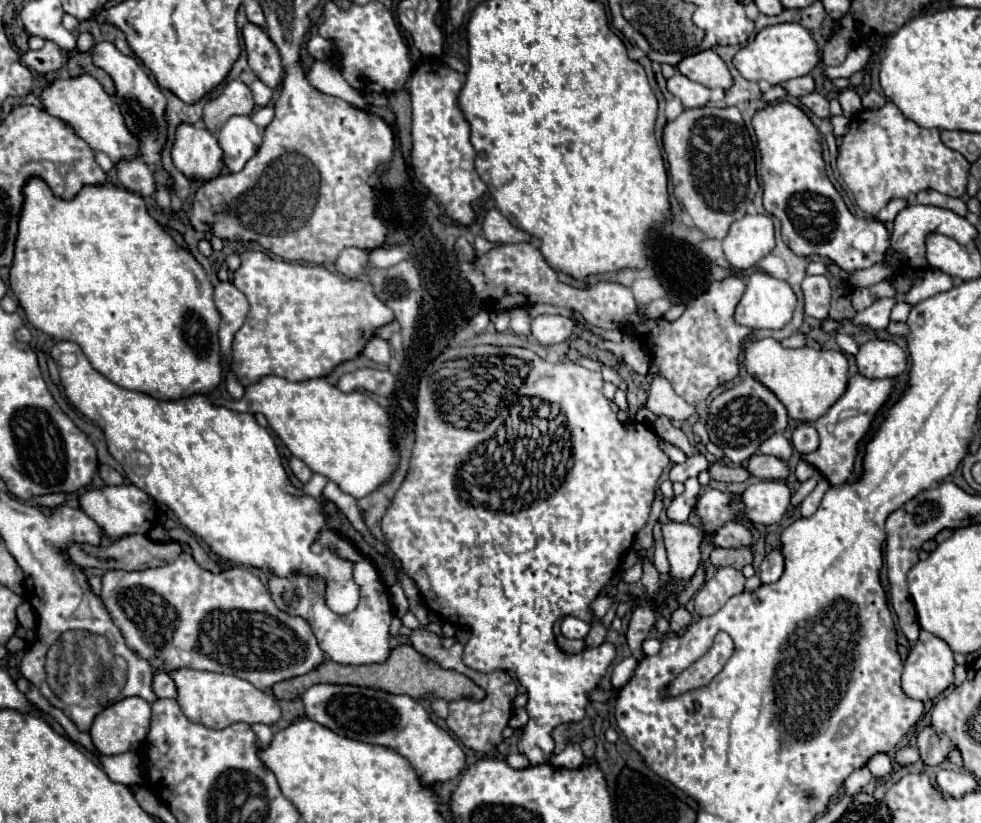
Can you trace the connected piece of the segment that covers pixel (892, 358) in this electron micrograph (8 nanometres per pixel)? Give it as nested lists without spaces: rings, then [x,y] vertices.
[[[868,340],[856,354],[856,366],[866,378],[894,378],[906,370],[908,360],[896,342]]]

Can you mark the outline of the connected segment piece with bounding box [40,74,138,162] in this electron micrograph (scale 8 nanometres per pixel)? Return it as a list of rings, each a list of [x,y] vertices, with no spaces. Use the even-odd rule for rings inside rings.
[[[80,74],[76,78],[56,78],[52,80],[40,94],[40,102],[44,110],[64,122],[68,122],[74,132],[88,142],[88,146],[94,152],[104,152],[112,158],[112,162],[134,158],[138,154],[138,140],[128,132],[124,118],[120,114],[120,108],[104,92],[100,82],[92,78],[90,74]]]

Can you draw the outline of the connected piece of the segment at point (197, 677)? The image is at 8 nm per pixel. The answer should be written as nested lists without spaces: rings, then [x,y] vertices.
[[[176,668],[170,670],[168,676],[176,682],[176,690],[178,690],[176,700],[180,710],[192,722],[204,724],[208,728],[224,728],[234,722],[246,722],[246,724],[260,722],[270,726],[280,718],[280,708],[276,704],[276,698],[270,692],[252,686],[248,680],[218,672],[192,670],[192,668]]]

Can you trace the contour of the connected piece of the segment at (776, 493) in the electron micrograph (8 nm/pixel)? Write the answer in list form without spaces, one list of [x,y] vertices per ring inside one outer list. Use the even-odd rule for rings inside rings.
[[[758,480],[744,494],[746,518],[754,524],[776,524],[790,504],[790,490],[782,480]]]

